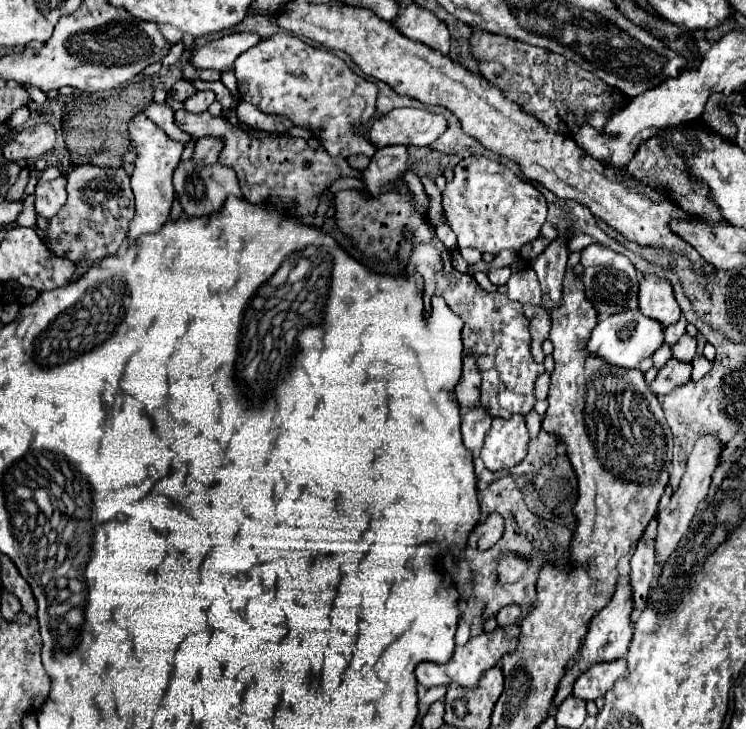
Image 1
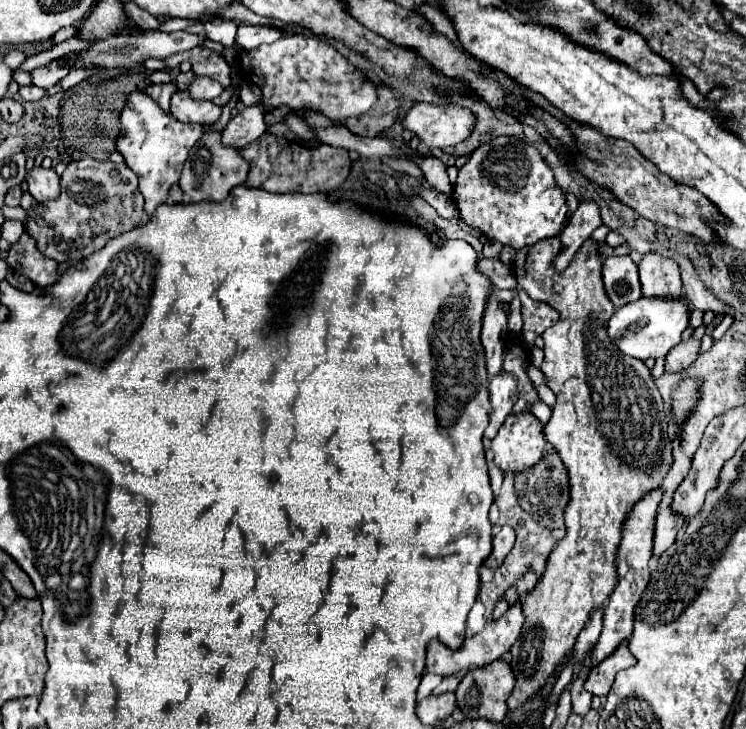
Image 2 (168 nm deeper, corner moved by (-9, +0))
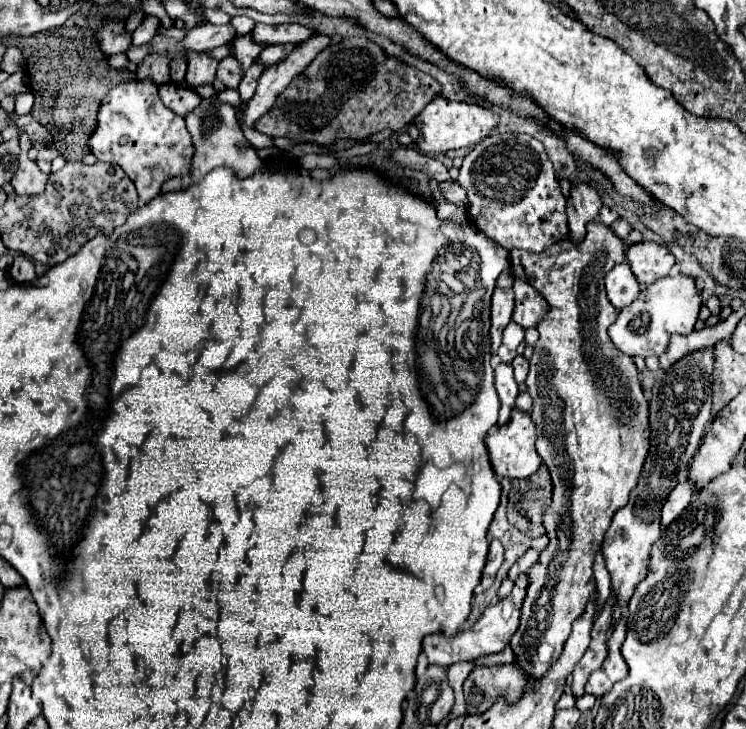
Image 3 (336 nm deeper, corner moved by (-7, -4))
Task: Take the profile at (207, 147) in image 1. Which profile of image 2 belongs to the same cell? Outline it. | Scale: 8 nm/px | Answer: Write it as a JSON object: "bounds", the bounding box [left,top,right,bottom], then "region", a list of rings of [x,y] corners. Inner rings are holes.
{"bounds":[221,105,267,147],"region":[[[255,105],[255,107],[245,107],[237,117],[233,117],[221,137],[221,143],[227,147],[243,147],[249,145],[251,141],[259,139],[267,125],[263,121],[263,105]]]}

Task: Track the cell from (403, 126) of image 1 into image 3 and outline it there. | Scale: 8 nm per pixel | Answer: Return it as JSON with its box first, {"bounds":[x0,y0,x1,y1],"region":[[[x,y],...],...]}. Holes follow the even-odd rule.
{"bounds":[417,97,499,155],"region":[[[435,97],[417,115],[417,125],[421,131],[421,135],[417,139],[417,147],[423,153],[435,155],[435,153],[445,153],[449,149],[477,145],[481,139],[485,139],[499,125],[499,115],[493,109],[481,107],[477,103],[463,103],[463,101],[449,101],[445,97]]]}

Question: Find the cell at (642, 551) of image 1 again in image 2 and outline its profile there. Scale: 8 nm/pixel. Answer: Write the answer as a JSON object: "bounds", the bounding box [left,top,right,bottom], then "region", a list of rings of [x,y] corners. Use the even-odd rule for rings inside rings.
{"bounds":[653,509,685,559],"region":[[[663,509],[657,513],[655,537],[653,537],[653,559],[659,559],[675,543],[677,531],[683,527],[685,525],[679,525],[679,517],[675,517],[671,509]]]}

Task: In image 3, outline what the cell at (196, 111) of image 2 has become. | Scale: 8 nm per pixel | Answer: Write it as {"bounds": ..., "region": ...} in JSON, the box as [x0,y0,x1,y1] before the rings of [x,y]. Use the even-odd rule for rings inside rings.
{"bounds":[159,83,201,117],"region":[[[171,83],[159,85],[159,97],[171,111],[175,111],[181,117],[185,117],[185,113],[189,113],[189,109],[195,109],[201,101],[195,91],[179,89],[177,85]]]}

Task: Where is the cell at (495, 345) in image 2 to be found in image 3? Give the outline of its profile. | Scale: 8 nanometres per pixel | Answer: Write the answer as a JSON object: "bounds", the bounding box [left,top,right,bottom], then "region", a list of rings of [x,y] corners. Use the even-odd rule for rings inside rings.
{"bounds":[491,287,513,353],"region":[[[497,287],[491,299],[491,341],[493,341],[493,353],[501,345],[501,335],[507,323],[511,321],[513,313],[513,289],[501,289]]]}

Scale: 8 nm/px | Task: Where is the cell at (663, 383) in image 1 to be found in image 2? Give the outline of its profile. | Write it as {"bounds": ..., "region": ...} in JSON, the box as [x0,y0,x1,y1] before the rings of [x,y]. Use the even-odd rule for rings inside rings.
{"bounds":[665,339,701,373],"region":[[[687,339],[687,341],[679,343],[677,347],[673,347],[671,353],[667,353],[667,357],[665,357],[665,371],[679,373],[679,371],[687,369],[689,365],[693,365],[699,355],[699,345],[701,345],[701,341]]]}

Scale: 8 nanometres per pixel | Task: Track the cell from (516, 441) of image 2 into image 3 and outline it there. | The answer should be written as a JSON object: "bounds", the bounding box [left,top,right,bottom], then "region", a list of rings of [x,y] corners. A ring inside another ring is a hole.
{"bounds":[487,409,541,479],"region":[[[513,409],[511,419],[505,425],[495,427],[487,437],[487,447],[489,447],[491,465],[495,473],[507,479],[525,479],[531,473],[535,473],[541,467],[541,457],[535,451],[535,439],[537,439],[537,433],[533,429],[533,421],[529,413]]]}

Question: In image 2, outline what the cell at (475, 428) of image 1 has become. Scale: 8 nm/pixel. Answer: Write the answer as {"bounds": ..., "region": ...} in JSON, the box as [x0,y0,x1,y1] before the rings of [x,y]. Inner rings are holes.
{"bounds":[483,373,517,451],"region":[[[499,373],[491,379],[489,383],[489,401],[491,401],[491,413],[489,413],[489,425],[485,429],[483,435],[483,445],[489,451],[491,447],[491,439],[497,435],[497,431],[501,429],[505,417],[511,413],[511,405],[515,405],[517,397],[517,385],[515,385],[515,377],[507,377],[507,373]]]}

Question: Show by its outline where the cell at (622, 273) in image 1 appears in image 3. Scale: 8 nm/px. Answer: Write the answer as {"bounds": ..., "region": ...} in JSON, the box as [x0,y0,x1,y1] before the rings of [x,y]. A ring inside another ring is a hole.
{"bounds":[605,263,639,311],"region":[[[627,263],[617,265],[617,269],[611,269],[605,275],[605,289],[611,305],[619,311],[621,307],[633,303],[633,299],[639,295],[639,283],[633,277]]]}

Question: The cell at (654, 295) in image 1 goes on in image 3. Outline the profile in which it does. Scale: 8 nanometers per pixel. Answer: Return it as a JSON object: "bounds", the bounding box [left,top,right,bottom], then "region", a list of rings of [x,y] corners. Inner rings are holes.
{"bounds":[625,241,675,285],"region":[[[653,241],[629,245],[625,255],[633,275],[641,285],[651,285],[653,281],[669,275],[669,269],[675,263],[675,257],[671,255],[669,247]]]}

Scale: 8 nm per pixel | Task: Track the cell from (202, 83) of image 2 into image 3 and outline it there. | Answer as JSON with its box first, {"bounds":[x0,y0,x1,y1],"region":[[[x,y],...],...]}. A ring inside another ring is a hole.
{"bounds":[187,51,219,85],"region":[[[187,51],[187,83],[191,85],[201,85],[201,83],[211,83],[215,79],[219,61],[209,57],[207,53],[195,53]]]}

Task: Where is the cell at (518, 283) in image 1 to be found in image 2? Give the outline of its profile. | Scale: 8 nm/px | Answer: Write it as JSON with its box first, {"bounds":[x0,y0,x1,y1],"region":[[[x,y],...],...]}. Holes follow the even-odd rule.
{"bounds":[507,237,673,711],"region":[[[547,237],[537,241],[527,249],[525,261],[515,263],[517,285],[535,301],[551,301],[551,307],[559,311],[561,319],[543,335],[545,341],[545,361],[541,371],[549,379],[549,387],[557,395],[557,403],[553,407],[553,415],[545,425],[545,439],[557,449],[561,461],[569,471],[571,481],[571,501],[565,509],[565,525],[567,535],[553,549],[547,569],[535,589],[521,599],[521,607],[525,613],[523,633],[519,641],[511,647],[511,669],[515,673],[515,689],[507,699],[509,711],[521,709],[533,695],[537,695],[549,677],[555,673],[557,665],[565,661],[565,657],[573,651],[577,635],[589,623],[591,613],[601,609],[615,589],[617,577],[617,549],[621,543],[621,529],[631,509],[653,489],[661,485],[661,479],[673,465],[673,445],[669,435],[669,413],[665,411],[665,403],[659,395],[657,385],[653,383],[651,371],[643,361],[627,357],[615,349],[611,339],[605,333],[607,321],[615,313],[611,301],[603,293],[601,281],[601,265],[603,259],[597,253],[597,245],[587,239],[585,245],[575,253],[571,265],[557,273],[551,265],[553,257],[559,253],[559,237]]]}

